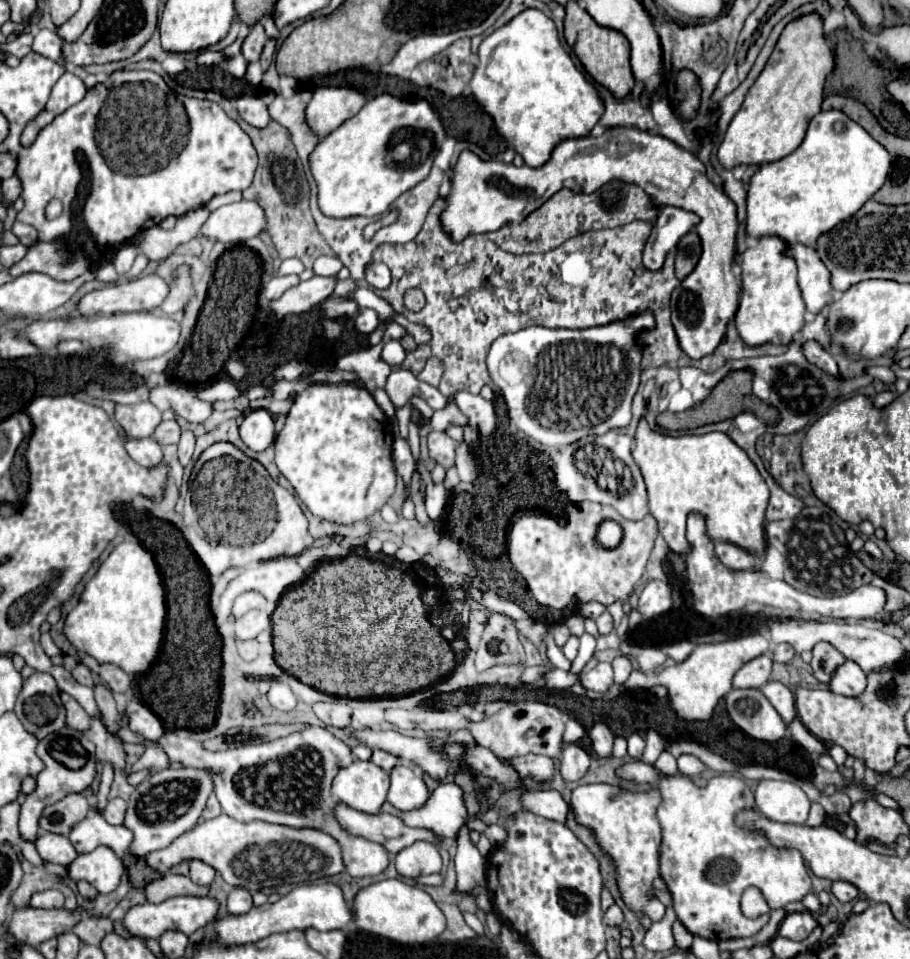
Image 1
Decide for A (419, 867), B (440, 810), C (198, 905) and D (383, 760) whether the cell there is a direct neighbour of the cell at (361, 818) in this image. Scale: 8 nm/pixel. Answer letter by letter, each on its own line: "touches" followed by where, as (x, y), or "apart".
A: touches (413, 843)
B: touches (410, 826)
C: apart
D: apart

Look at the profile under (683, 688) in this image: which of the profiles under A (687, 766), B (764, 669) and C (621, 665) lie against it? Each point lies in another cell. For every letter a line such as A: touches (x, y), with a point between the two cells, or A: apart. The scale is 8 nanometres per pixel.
A: apart
B: touches (745, 663)
C: touches (628, 676)

